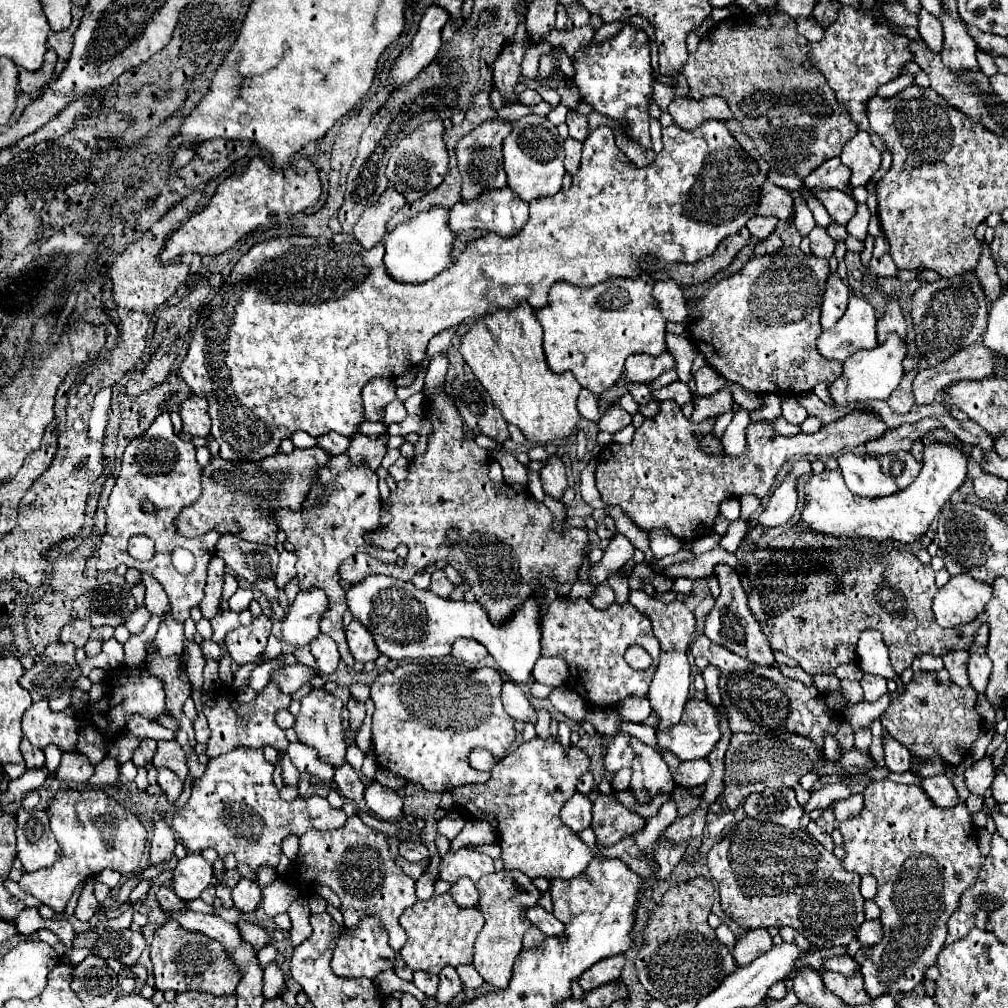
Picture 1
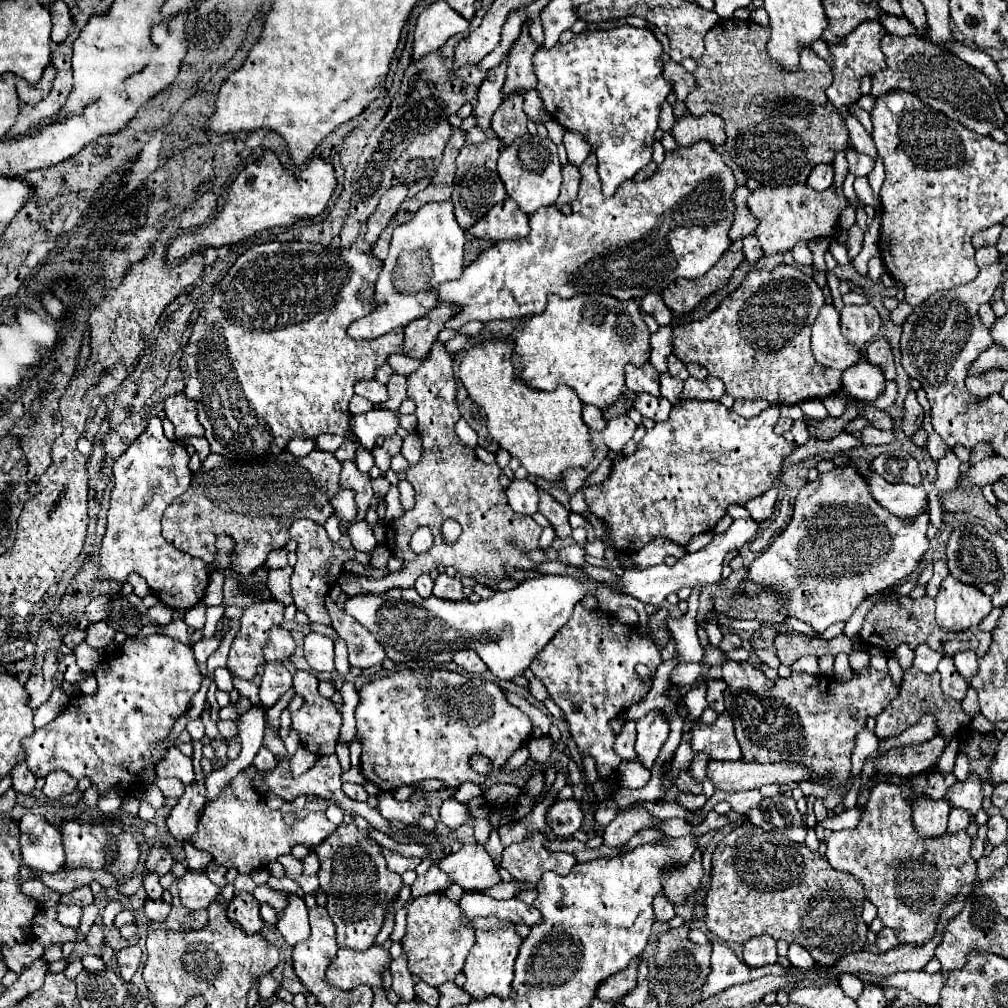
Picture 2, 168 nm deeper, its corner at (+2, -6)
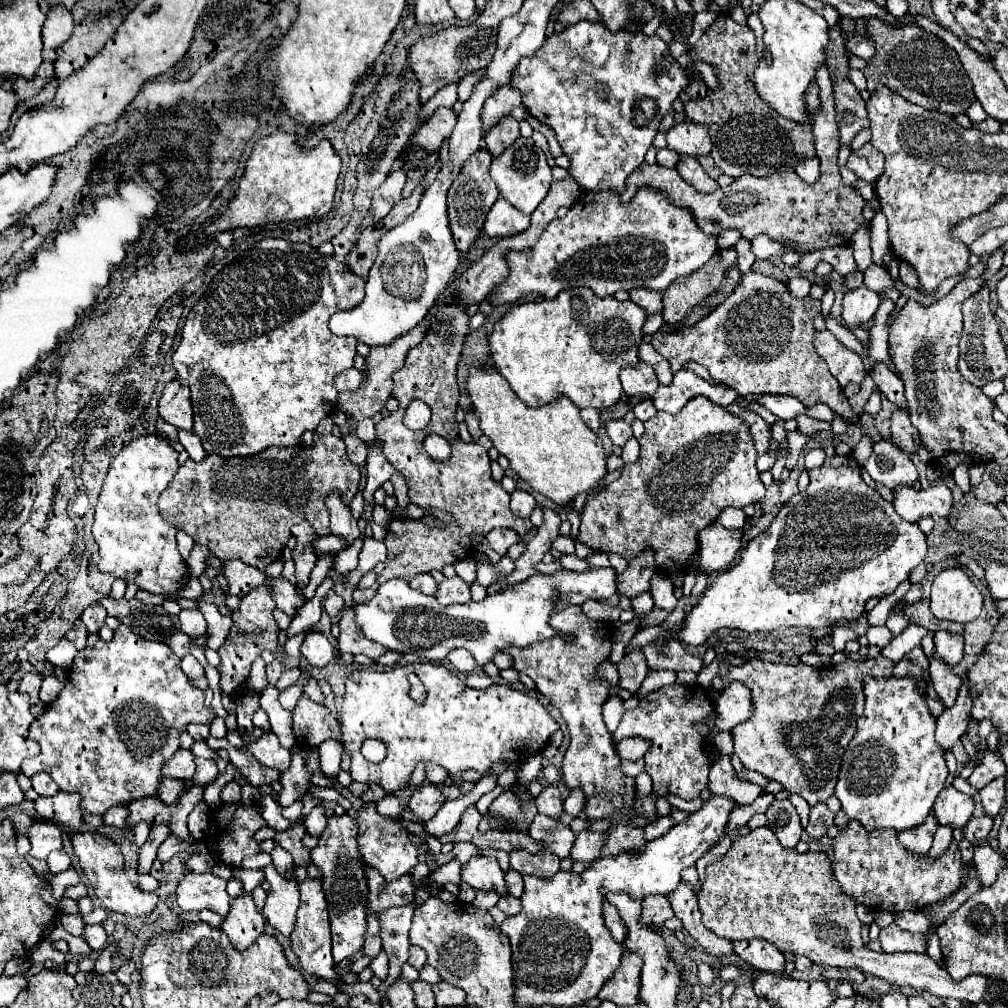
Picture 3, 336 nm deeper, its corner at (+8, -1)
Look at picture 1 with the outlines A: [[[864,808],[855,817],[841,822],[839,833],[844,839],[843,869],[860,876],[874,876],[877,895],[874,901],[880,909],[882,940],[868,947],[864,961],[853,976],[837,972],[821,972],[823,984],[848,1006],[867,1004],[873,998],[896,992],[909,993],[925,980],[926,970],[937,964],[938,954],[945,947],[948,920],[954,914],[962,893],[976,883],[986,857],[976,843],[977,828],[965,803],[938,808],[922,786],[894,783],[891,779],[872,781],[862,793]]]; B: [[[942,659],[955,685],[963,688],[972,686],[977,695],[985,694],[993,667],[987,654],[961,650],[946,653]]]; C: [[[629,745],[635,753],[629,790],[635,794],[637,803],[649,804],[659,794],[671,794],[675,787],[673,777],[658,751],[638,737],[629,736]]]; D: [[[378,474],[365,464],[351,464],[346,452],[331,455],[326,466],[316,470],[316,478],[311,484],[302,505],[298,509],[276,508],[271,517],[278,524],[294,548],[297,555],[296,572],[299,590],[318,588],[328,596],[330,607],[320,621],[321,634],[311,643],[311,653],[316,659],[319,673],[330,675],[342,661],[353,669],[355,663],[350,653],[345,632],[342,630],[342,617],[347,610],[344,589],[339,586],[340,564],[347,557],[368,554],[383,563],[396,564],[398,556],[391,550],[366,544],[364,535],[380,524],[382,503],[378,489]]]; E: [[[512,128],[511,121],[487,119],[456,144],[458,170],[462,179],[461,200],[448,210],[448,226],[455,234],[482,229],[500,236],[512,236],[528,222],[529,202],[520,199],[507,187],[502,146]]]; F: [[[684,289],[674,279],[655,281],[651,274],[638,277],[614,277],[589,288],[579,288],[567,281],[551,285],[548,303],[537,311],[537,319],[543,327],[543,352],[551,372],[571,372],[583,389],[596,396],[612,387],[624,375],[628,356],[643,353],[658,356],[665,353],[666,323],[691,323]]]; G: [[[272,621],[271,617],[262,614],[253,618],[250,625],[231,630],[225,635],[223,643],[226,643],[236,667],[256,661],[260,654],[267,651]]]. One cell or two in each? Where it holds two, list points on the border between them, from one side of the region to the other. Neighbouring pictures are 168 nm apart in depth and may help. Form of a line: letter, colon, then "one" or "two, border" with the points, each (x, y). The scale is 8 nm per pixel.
A: two, border (859, 967), (865, 991), (872, 998)
B: two, border (971, 653), (966, 662), (970, 685)
C: one
D: two, border (321, 634), (329, 636), (334, 641), (341, 660)
E: two, border (506, 186), (490, 188), (472, 199), (461, 200)
F: two, border (655, 281), (651, 290), (652, 297), (657, 302), (658, 310), (666, 322)
G: one

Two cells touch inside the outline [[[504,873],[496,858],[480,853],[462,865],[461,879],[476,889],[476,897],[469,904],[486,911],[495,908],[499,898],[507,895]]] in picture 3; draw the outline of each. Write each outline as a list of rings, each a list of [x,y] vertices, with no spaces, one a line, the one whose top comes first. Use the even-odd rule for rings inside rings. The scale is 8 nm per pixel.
[[[483,854],[470,858],[461,866],[461,879],[477,890],[494,890],[507,895],[505,871],[500,869],[496,858]]]
[[[477,890],[476,891],[476,897],[471,904],[472,906],[478,908],[485,909],[486,911],[491,910],[492,908],[496,907],[496,903],[498,903],[498,900],[501,896],[501,894],[494,890]]]

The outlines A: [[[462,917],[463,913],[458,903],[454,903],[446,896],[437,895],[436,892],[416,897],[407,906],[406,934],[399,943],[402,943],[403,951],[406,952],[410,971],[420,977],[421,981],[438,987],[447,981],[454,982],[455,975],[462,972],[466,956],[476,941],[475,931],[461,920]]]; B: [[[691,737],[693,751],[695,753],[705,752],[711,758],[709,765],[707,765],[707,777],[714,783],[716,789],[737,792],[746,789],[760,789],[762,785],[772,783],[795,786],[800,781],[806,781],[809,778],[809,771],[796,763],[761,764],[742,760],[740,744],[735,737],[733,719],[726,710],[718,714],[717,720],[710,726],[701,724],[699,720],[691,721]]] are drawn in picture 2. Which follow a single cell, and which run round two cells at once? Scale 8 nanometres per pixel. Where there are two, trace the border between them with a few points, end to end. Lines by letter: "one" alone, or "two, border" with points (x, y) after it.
A: one
B: two, border (711, 760), (726, 761), (741, 760)

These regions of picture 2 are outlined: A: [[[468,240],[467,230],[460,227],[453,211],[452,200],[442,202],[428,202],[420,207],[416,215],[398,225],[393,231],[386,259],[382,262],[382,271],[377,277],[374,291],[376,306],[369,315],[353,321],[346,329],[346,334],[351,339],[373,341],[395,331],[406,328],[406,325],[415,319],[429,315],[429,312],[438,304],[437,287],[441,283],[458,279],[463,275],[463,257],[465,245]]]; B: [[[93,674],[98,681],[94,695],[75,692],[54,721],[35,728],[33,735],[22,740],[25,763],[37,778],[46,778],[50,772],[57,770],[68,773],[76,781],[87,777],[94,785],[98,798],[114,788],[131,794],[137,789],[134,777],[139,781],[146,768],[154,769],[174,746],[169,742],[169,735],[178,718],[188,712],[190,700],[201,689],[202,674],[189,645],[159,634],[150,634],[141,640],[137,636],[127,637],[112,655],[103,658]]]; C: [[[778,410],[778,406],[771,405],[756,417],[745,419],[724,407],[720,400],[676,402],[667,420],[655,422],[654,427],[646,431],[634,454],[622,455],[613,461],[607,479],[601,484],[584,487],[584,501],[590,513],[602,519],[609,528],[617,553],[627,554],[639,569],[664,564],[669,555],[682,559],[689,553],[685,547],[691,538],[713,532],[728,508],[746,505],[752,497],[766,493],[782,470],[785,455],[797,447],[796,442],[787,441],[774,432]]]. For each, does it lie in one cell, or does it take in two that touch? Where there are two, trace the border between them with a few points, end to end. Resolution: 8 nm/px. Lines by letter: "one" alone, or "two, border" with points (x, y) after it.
A: one
B: one
C: two, border (684, 548), (668, 538), (657, 536), (629, 556)

